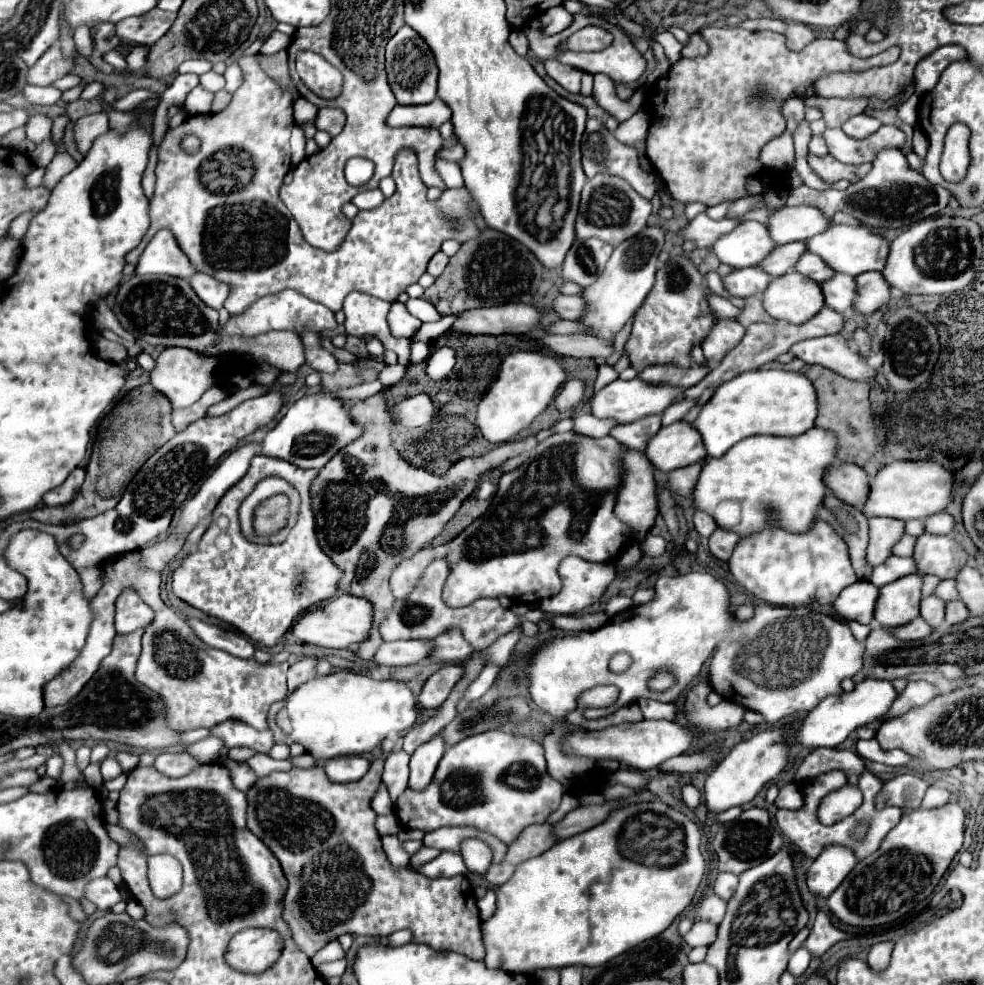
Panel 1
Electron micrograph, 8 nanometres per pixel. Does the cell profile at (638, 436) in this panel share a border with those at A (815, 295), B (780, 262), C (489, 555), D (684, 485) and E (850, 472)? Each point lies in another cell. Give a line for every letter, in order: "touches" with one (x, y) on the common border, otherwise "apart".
A: apart
B: apart
C: touches (617, 440)
D: apart
E: apart

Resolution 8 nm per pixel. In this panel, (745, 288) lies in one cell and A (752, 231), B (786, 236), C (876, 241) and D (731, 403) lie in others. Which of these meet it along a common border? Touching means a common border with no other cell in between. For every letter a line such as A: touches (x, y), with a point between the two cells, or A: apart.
A: touches (744, 267)
B: apart
C: apart
D: apart

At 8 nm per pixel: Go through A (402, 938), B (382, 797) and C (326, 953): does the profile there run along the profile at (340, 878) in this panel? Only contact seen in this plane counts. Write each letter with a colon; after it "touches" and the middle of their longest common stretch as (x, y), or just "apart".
A: touches (400, 930)
B: touches (372, 798)
C: touches (322, 946)

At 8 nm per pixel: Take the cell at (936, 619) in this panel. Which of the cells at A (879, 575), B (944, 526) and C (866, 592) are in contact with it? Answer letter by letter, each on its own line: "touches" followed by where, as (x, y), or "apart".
A: apart
B: apart
C: apart

